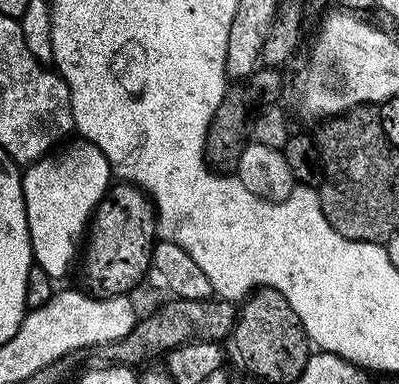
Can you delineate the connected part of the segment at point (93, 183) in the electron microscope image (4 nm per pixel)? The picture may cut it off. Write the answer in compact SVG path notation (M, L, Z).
M85 138L76 140L76 143L68 142L59 149L64 151L44 155L22 172L31 253L37 266L45 269L52 281L59 281L70 269L71 262L74 259L76 262L91 216L113 183L105 153Z

